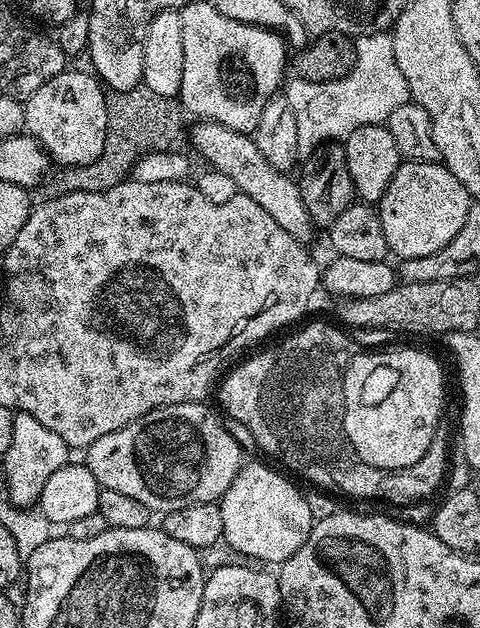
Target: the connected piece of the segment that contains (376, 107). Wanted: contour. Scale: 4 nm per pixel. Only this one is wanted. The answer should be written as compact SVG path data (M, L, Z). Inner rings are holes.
M381 35L379 40L380 44L372 44L376 42L357 43L356 60L353 62L351 70L337 80L310 82L309 80L292 78L287 81L286 99L288 105L292 107L294 118L298 122L298 150L301 157L309 156L325 142L343 141L351 132L362 126L384 124L390 118L390 114L394 114L394 110L398 110L398 106L409 103L410 97L406 78L402 78L402 70L398 70L391 35Z

